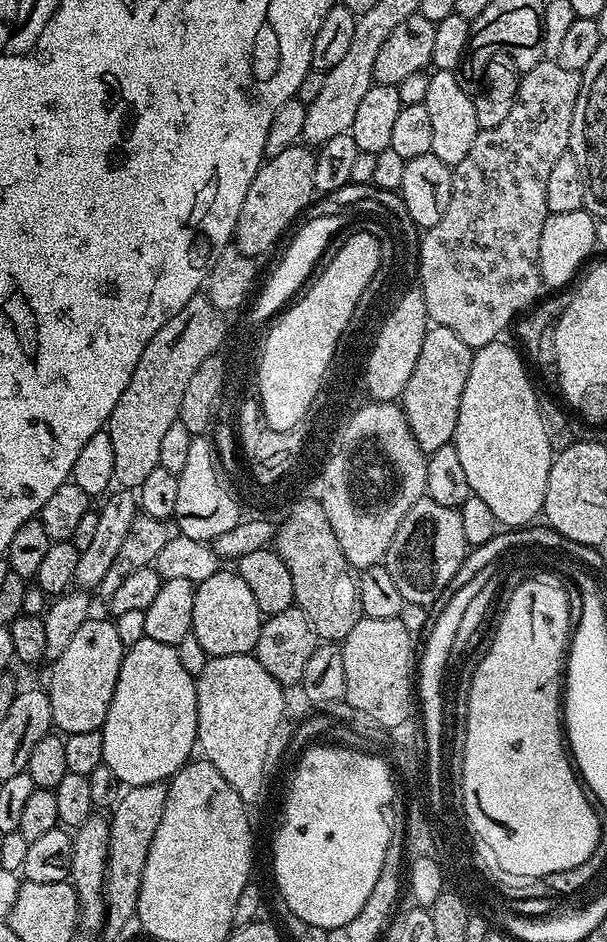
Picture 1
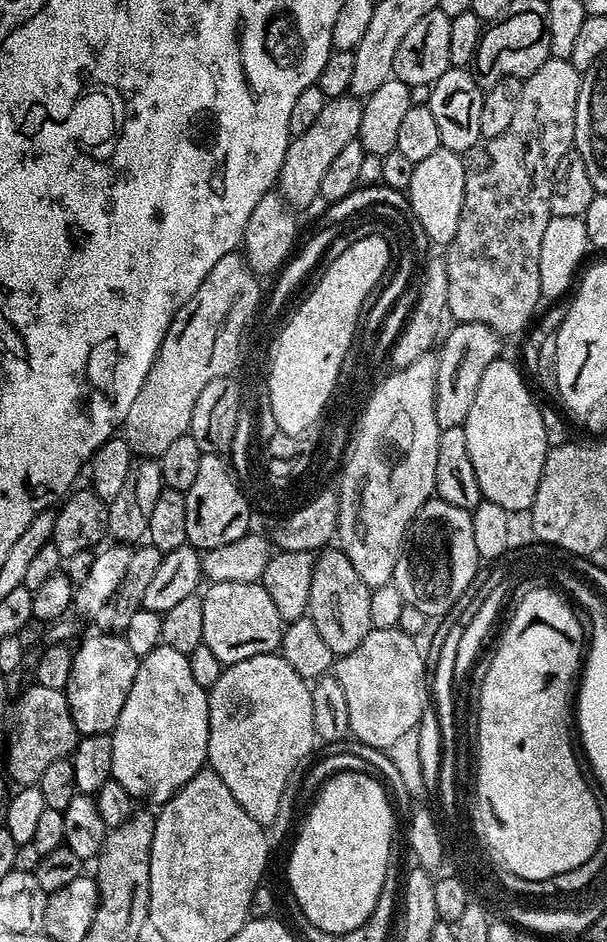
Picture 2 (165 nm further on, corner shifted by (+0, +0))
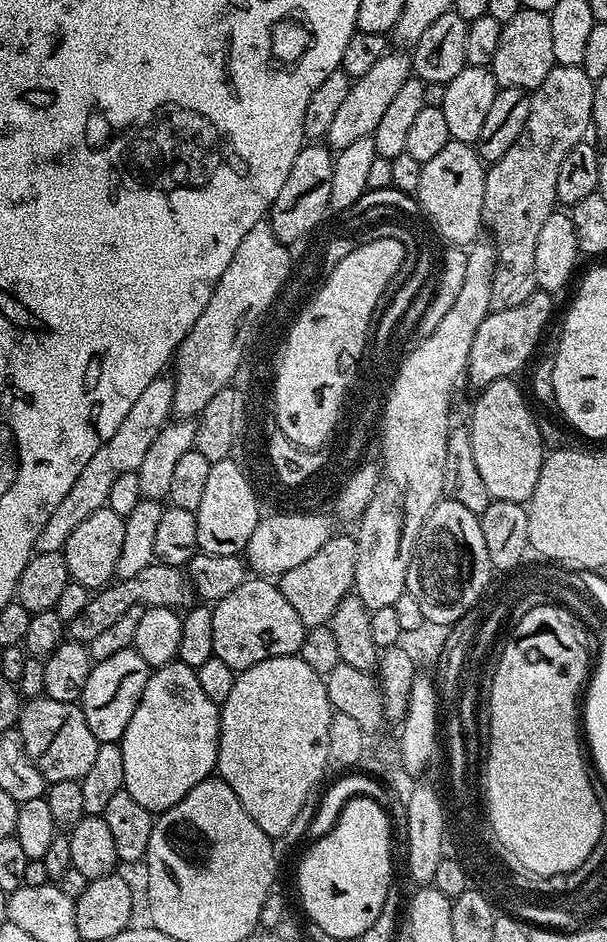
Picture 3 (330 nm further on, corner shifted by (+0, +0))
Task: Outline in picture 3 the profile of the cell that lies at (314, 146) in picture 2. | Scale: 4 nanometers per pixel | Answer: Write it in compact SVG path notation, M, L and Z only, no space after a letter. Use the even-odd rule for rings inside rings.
M392 50L378 62L374 62L374 67L367 74L355 77L346 94L346 102L342 102L342 106L334 113L334 122L330 122L330 130L326 137L327 147L339 150L352 145L358 138L371 136L402 82L406 82L412 75L411 59L407 55L399 56Z

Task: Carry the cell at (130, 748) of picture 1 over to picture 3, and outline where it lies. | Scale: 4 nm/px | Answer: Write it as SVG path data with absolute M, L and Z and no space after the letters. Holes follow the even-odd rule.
M179 662L167 664L149 675L138 710L134 710L134 718L130 718L130 726L126 726L126 734L118 743L122 750L123 791L128 792L134 802L146 806L148 812L159 814L182 802L198 782L213 775L220 745L220 705L206 698L195 668Z

